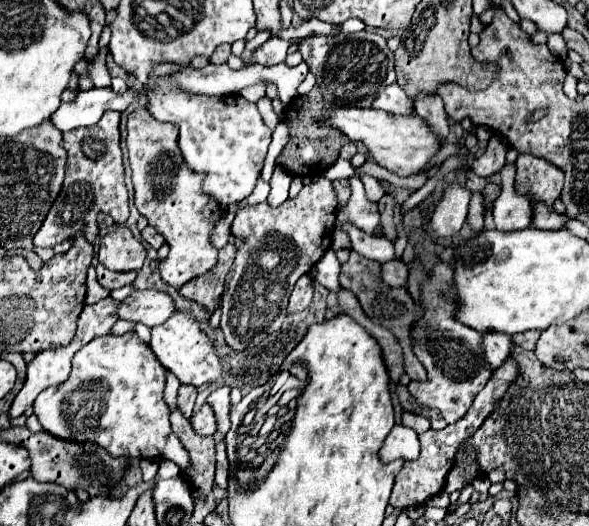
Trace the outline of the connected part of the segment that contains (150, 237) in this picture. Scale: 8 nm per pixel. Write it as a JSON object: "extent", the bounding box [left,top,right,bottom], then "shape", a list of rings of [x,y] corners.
{"extent":[142,226,164,250],"shape":[[[146,226],[146,228],[142,230],[142,238],[144,238],[152,248],[156,248],[156,250],[164,244],[164,238],[162,238],[152,226]]]}

